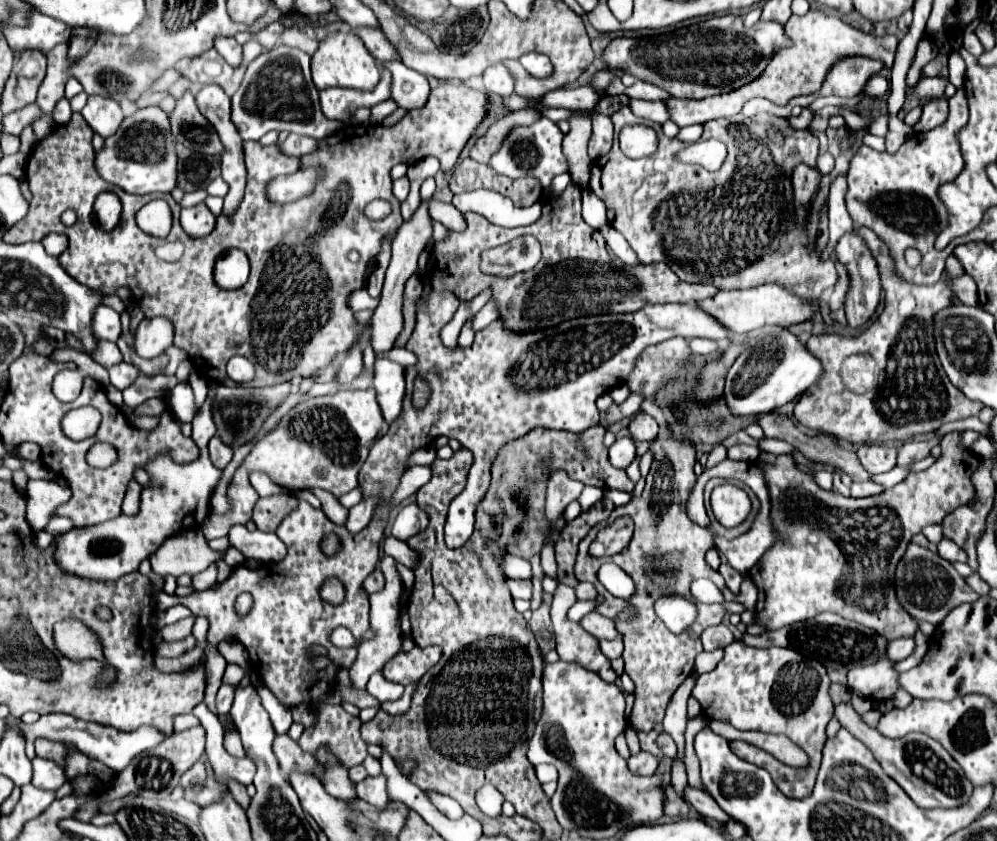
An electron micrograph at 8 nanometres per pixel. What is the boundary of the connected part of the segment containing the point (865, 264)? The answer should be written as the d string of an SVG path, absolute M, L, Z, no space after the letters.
M850 232L840 240L836 260L840 264L844 264L844 268L848 270L848 278L850 278L850 288L848 288L848 294L846 294L846 300L844 300L846 320L852 328L858 328L858 326L862 326L864 322L868 322L872 318L872 314L876 312L876 308L880 304L882 282L880 282L878 266L876 266L872 254L868 252L868 246L862 242L862 238L858 238L856 232Z

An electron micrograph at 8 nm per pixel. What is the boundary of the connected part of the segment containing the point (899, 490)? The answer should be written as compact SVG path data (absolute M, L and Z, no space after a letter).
M950 432L942 438L942 456L924 472L906 476L894 488L884 490L878 496L868 498L846 498L834 490L822 490L814 478L802 472L792 456L774 456L770 452L760 452L758 460L764 462L764 480L768 482L768 492L772 496L772 528L784 534L784 542L776 542L772 550L766 550L760 558L760 576L762 576L762 594L756 604L756 620L760 626L768 630L778 630L792 622L802 622L804 618L814 618L820 612L834 612L842 618L856 620L884 638L894 640L902 636L914 636L918 630L918 622L910 618L898 604L894 592L894 570L906 546L912 542L936 552L936 544L928 542L924 534L918 534L928 524L940 524L946 514L972 502L974 486L970 482L976 456L956 460L956 432Z

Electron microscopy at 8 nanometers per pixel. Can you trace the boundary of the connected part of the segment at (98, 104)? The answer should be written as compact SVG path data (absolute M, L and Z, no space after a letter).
M88 96L82 116L88 122L88 126L102 138L112 136L120 128L120 122L124 120L120 104L112 98L100 98L100 96Z

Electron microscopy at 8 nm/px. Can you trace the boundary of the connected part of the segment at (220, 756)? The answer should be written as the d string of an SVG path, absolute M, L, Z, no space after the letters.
M200 702L194 708L194 714L200 718L204 730L206 730L206 756L214 768L214 774L218 780L236 780L244 786L252 784L252 778L256 774L256 766L250 758L234 758L224 750L222 744L222 724L220 720L206 708L204 702Z

